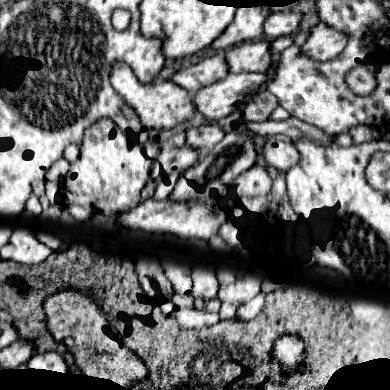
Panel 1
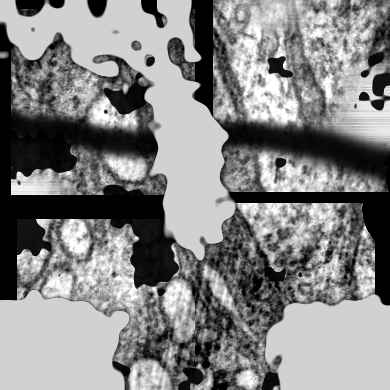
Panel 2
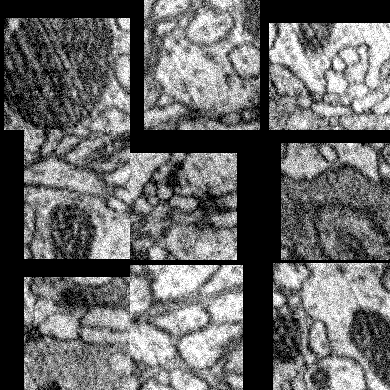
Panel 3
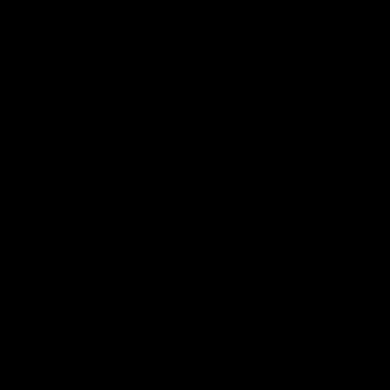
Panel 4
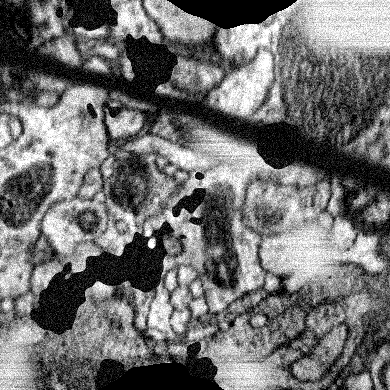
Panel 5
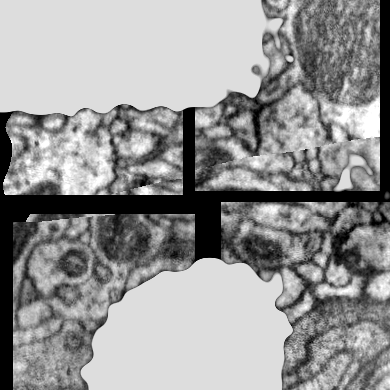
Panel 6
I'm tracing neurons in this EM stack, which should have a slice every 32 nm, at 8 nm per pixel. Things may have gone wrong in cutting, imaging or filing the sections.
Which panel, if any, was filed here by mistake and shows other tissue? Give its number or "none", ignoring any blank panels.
2

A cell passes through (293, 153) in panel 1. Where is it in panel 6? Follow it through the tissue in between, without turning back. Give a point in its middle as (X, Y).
(135, 145)

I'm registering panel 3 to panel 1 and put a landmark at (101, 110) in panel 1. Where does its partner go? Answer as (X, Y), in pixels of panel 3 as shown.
(109, 103)

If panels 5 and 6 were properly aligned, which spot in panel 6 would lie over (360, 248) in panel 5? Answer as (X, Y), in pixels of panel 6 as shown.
(355, 286)

